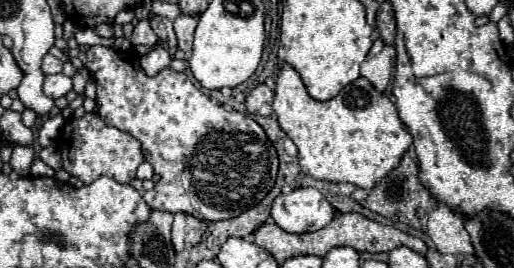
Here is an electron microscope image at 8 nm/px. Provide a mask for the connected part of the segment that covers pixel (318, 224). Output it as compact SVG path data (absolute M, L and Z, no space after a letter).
M295 188L275 198L271 218L285 232L305 234L325 228L335 218L335 208L315 188Z

